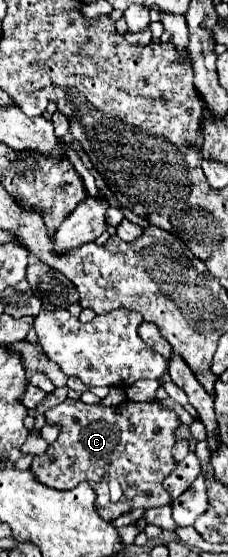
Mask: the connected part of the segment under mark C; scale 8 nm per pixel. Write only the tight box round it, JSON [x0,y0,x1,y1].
[31,399,181,521]

